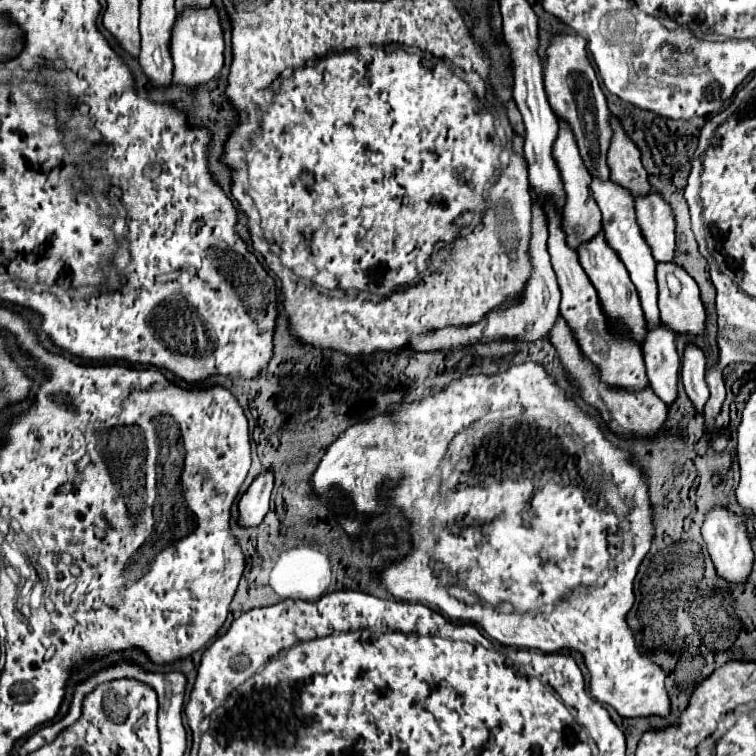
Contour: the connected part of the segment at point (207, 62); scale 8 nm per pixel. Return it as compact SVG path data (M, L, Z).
M186 8L182 12L182 18L176 20L172 30L172 46L170 46L172 58L174 58L174 80L176 84L182 84L190 90L202 88L204 84L214 78L222 66L224 66L224 38L222 28L218 20L216 8L208 10L190 10Z

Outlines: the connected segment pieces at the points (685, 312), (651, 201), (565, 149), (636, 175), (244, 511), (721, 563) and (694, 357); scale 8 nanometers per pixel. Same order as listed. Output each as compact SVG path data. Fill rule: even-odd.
M658 264L658 306L660 306L660 318L662 324L676 332L676 334L688 334L688 336L700 336L704 332L706 324L706 310L700 300L698 284L694 282L688 272L676 264ZM674 274L682 282L682 294L678 298L670 296L666 276Z
M660 194L636 200L636 222L656 262L674 262L676 236L672 208Z
M560 122L560 132L558 132L558 138L554 142L554 158L556 158L556 164L562 172L562 180L564 180L564 190L566 190L566 206L564 206L564 234L566 234L566 240L570 244L572 250L578 250L580 244L592 240L592 236L596 236L596 232L602 230L602 224L600 224L600 208L598 204L594 202L592 198L592 192L590 192L590 174L588 170L584 168L582 160L580 160L580 152L576 148L576 140L572 136L572 132L568 130L568 124L566 122Z
M612 118L612 144L608 152L608 166L612 170L612 182L626 188L634 198L646 196L650 192L648 174L640 162L640 150L626 136L616 118Z
M260 474L246 494L238 502L238 524L244 528L256 528L262 524L266 512L268 512L268 502L270 502L270 492L272 492L272 474Z
M724 506L714 508L704 524L702 524L702 536L708 544L708 552L710 558L714 562L714 570L722 580L728 580L730 584L740 584L744 586L748 582L748 576L752 572L752 564L754 564L754 552L750 548L748 536L746 536L746 528L742 524L742 520L736 514L730 514Z
M692 344L686 346L682 360L682 384L698 412L702 412L704 404L708 402L708 384L704 380L704 372L706 372L706 360L702 350Z

